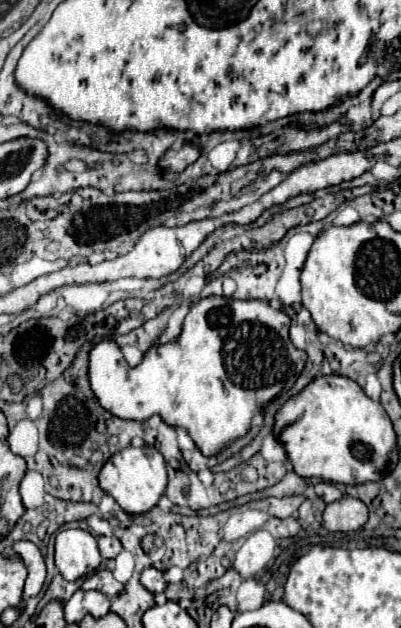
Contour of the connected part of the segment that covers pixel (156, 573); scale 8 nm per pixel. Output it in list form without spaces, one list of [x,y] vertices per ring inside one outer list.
[[[147,567],[143,573],[141,573],[141,585],[145,589],[149,589],[151,593],[161,593],[165,589],[165,579],[163,579],[163,571],[155,569],[155,567]]]

